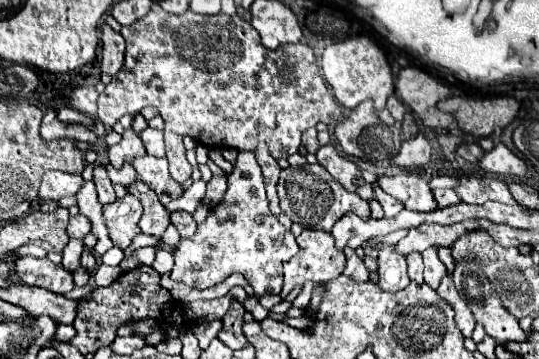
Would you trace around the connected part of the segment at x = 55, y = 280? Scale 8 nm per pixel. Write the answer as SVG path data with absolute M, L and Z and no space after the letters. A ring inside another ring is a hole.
M20 257L16 261L16 273L26 285L44 287L52 293L68 293L74 289L72 273L66 271L62 265L52 263L50 259L36 259L36 257Z

